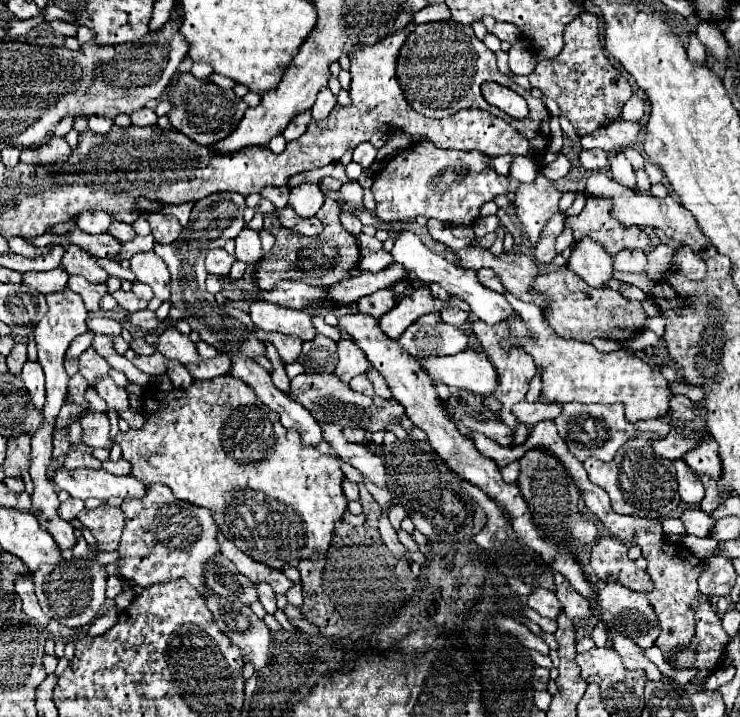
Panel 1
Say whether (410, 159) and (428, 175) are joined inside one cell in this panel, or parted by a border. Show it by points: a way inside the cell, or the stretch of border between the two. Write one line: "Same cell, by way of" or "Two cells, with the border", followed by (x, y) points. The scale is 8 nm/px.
Same cell, by way of (422, 164)

